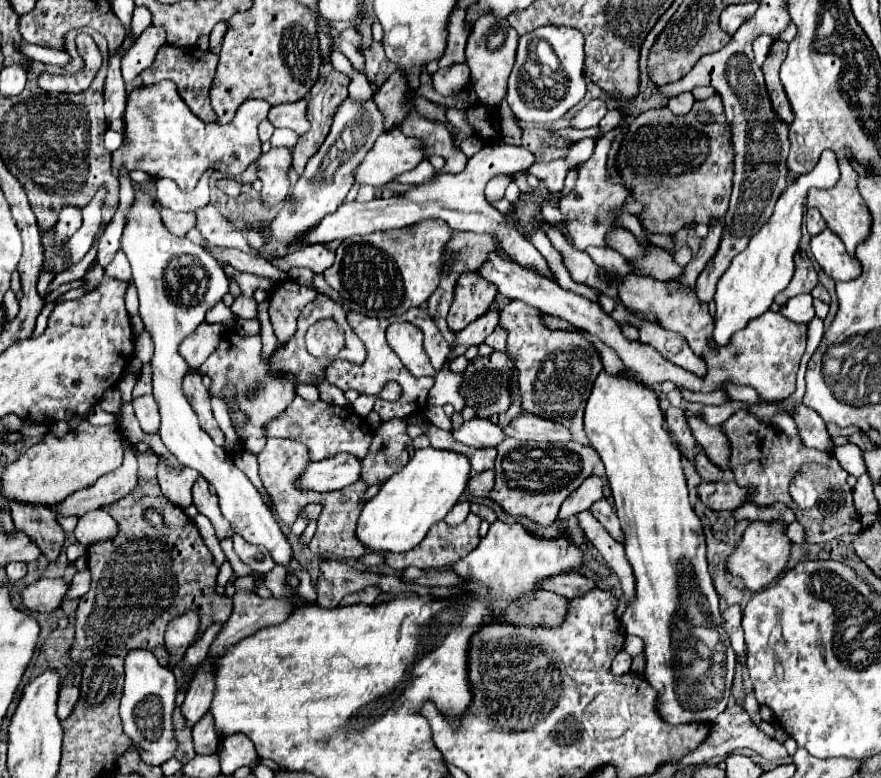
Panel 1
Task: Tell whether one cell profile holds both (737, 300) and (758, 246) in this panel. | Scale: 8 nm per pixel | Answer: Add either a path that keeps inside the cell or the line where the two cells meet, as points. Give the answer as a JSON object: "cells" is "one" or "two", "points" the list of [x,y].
{"cells":"one","points":[[750,273]]}

